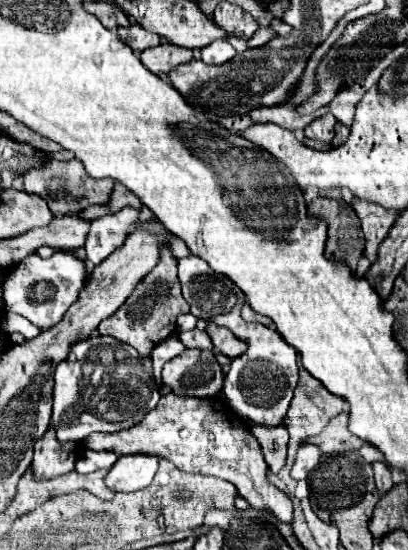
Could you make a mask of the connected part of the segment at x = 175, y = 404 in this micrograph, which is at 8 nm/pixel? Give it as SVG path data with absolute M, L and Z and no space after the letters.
M162 395L154 411L149 411L140 425L118 433L92 433L84 445L92 451L112 451L118 457L130 453L146 453L170 459L178 469L186 473L214 475L230 481L238 495L242 495L250 507L268 509L278 519L292 521L292 501L286 493L274 487L266 477L265 462L258 439L242 425L232 409L220 399L194 399L182 395Z

